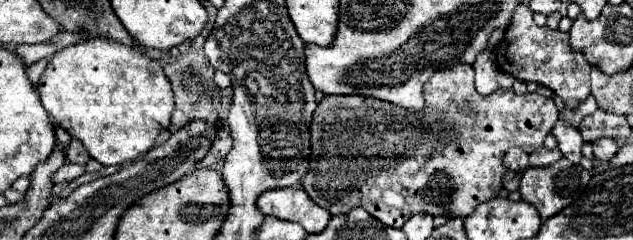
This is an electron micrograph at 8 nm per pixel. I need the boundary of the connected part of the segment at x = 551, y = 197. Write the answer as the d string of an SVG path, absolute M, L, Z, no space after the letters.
M559 158L551 166L527 168L519 182L519 194L521 194L521 200L533 204L539 210L541 220L547 220L551 216L555 216L557 212L561 212L565 206L569 206L585 190L585 184L589 180L591 180L591 174L585 168L569 162L567 158Z

